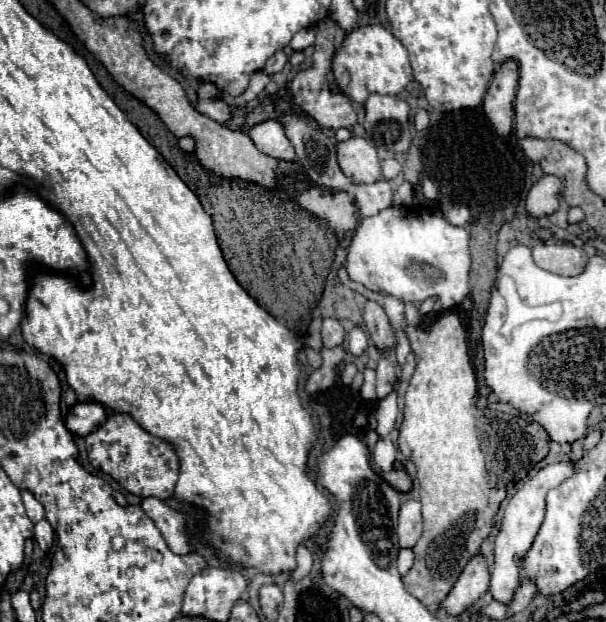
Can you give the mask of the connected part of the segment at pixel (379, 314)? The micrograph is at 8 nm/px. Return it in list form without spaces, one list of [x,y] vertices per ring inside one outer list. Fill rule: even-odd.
[[[367,301],[365,311],[363,311],[363,321],[369,331],[373,347],[377,347],[379,351],[387,351],[387,349],[397,347],[395,329],[393,329],[387,313],[375,301]]]

